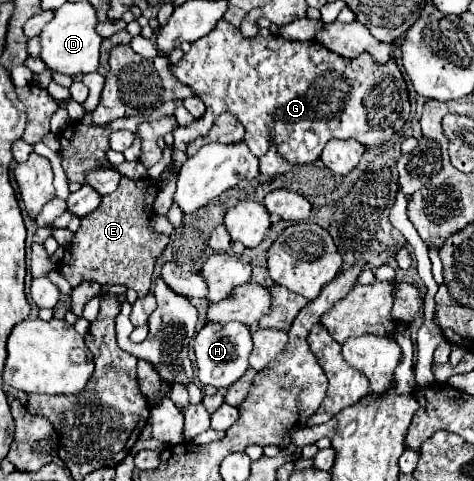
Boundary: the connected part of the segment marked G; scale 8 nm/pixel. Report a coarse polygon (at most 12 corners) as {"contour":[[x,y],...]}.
{"contour":[[220,19],[172,73],[206,113],[166,187],[224,111],[262,157],[384,145],[410,119],[390,57],[248,39]]}

